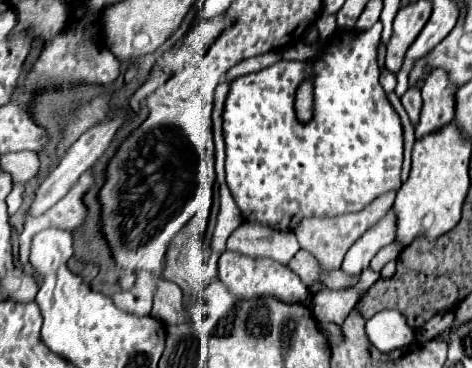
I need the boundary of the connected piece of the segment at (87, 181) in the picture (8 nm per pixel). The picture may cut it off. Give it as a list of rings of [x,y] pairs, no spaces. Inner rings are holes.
[[[87,170],[81,176],[81,186],[73,186],[73,190],[51,208],[51,212],[45,212],[39,218],[25,216],[25,230],[19,236],[19,262],[21,264],[27,264],[31,240],[39,230],[57,226],[57,228],[73,232],[75,228],[79,228],[83,224],[87,208],[81,204],[81,198],[91,186],[93,186],[93,176],[91,176],[91,170]]]

